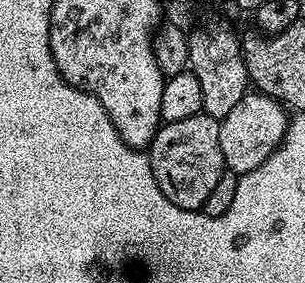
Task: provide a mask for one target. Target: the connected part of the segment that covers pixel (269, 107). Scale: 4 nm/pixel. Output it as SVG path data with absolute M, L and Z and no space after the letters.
M258 91L247 92L241 103L237 103L237 107L233 107L233 111L219 121L224 166L236 175L261 167L261 163L265 163L265 159L269 159L269 155L273 155L273 151L279 147L288 124L288 110L280 102Z

